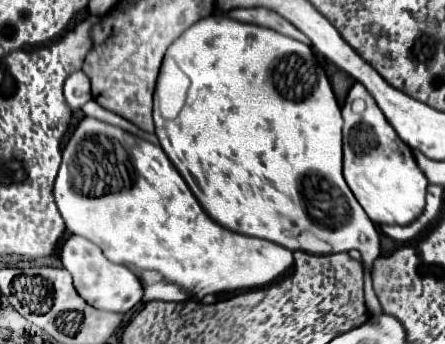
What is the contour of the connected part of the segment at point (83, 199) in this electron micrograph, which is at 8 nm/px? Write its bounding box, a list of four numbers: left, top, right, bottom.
[55,118,293,302]

